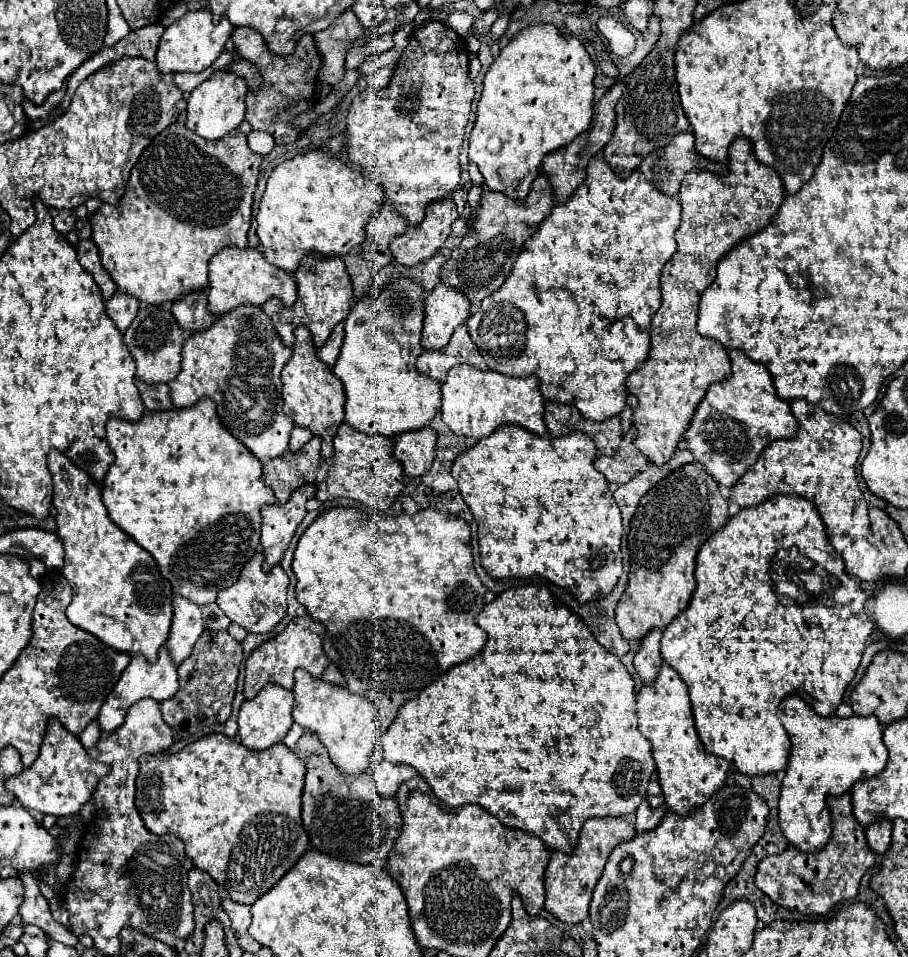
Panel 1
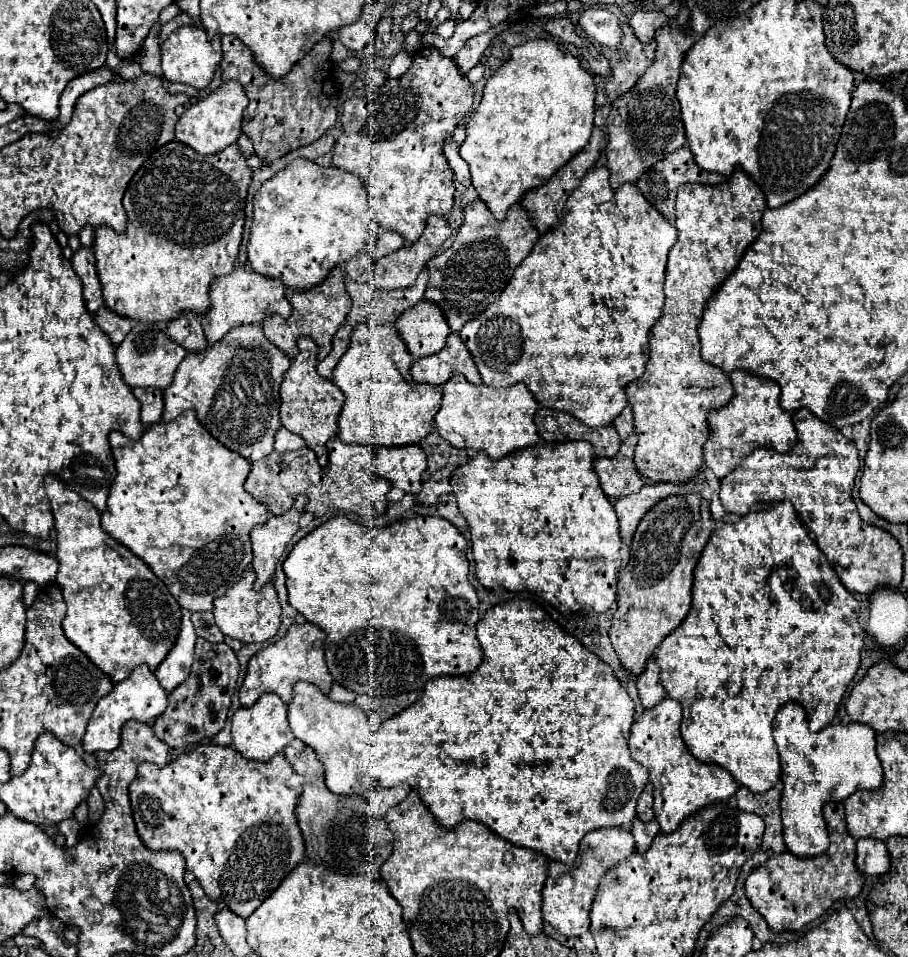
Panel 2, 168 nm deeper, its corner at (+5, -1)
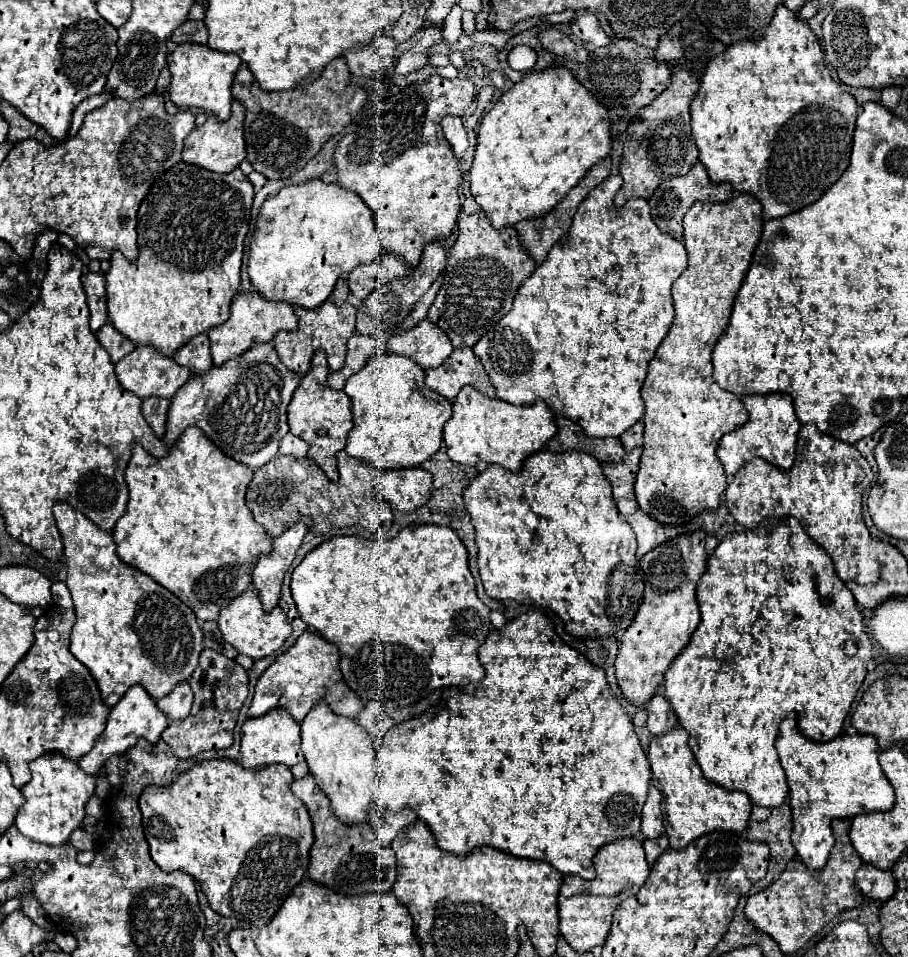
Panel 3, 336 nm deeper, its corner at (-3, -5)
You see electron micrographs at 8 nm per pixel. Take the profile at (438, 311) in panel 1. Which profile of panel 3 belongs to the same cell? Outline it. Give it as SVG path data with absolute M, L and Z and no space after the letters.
M426 318L408 332L392 336L386 348L390 354L406 356L416 364L420 364L422 368L440 366L454 350L448 336L434 322L428 322Z

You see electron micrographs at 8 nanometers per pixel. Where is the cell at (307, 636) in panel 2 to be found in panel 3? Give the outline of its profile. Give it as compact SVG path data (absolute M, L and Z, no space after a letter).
M306 630L294 642L294 646L288 652L276 656L276 660L258 678L256 692L254 692L254 698L252 698L252 703L248 710L248 717L264 716L266 710L282 706L282 708L290 710L290 714L294 716L296 722L302 722L304 716L308 714L308 710L314 706L314 702L318 698L324 698L328 702L328 706L336 714L356 718L356 714L362 710L362 702L344 684L344 678L342 678L342 672L338 668L338 662L340 662L338 648L334 644L330 644L328 640L324 640L320 634Z

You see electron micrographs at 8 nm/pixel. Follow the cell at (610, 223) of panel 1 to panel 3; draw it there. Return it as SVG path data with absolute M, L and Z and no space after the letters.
M608 176L600 186L596 186L588 194L588 198L584 198L584 202L578 206L578 210L574 214L574 222L572 222L568 234L562 238L560 244L552 246L552 250L548 252L548 258L530 274L530 278L526 278L526 282L516 292L512 310L496 324L496 328L492 332L484 334L484 338L480 338L480 342L476 342L476 346L472 348L474 354L484 362L484 370L488 372L490 382L496 388L496 396L500 400L506 400L510 404L534 404L540 398L550 406L550 410L554 414L562 414L562 416L570 418L572 422L578 422L582 426L584 434L596 436L596 438L620 436L644 416L644 402L640 398L640 388L646 378L648 362L654 358L658 344L662 342L662 338L666 336L666 332L674 320L670 286L686 268L684 244L680 240L672 238L670 234L662 234L662 230L654 224L654 220L650 216L650 206L644 198L630 198L624 206L614 206L614 194L620 186L622 186L620 176Z

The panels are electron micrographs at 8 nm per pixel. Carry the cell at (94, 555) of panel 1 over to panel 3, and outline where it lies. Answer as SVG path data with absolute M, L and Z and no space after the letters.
M56 502L52 510L64 542L64 560L68 566L66 584L72 594L76 612L70 652L92 670L104 704L114 706L134 684L142 684L152 698L160 698L168 694L174 684L188 680L198 664L200 652L204 650L202 630L196 622L194 612L156 580L122 562L116 554L116 544L110 532L98 528L84 514L78 514L78 510L68 508L66 502Z

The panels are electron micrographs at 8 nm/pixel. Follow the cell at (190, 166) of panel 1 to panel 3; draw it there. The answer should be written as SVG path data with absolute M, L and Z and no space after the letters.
M180 160L172 170L166 170L152 184L152 190L138 210L138 260L128 262L118 252L110 256L106 294L108 318L114 328L136 344L152 344L162 354L172 356L196 334L226 322L230 316L230 302L240 286L244 236L248 232L252 198L254 186L240 168L228 174L216 174Z

